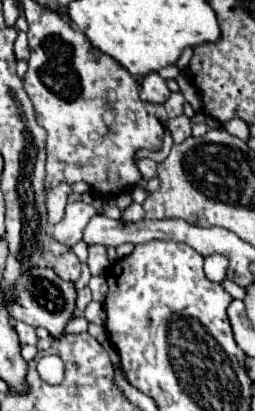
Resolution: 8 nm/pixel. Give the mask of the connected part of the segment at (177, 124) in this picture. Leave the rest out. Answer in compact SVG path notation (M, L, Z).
M179 115L175 119L167 119L165 121L169 131L171 131L171 137L175 143L183 143L187 137L191 137L191 123L189 123L189 117L185 115Z

